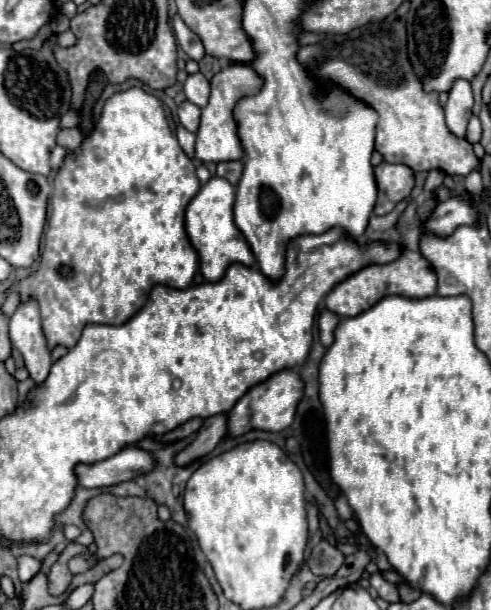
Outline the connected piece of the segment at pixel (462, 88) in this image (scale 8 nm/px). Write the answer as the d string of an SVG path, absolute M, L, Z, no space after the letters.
M454 80L450 92L448 92L448 100L446 100L446 124L448 128L456 134L456 136L464 136L466 134L466 126L468 120L472 116L472 88L468 80Z

